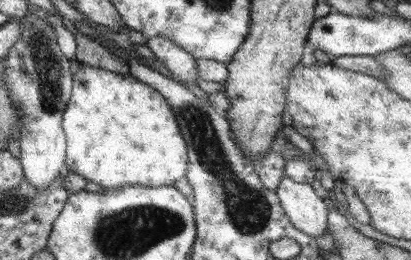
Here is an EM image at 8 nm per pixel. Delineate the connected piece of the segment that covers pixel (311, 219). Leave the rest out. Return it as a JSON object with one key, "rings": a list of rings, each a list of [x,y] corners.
{"rings":[[[286,176],[275,191],[280,197],[284,212],[287,212],[296,228],[316,238],[328,232],[328,204],[324,198],[318,196],[314,186],[302,184],[300,181],[295,181],[292,177]]]}

